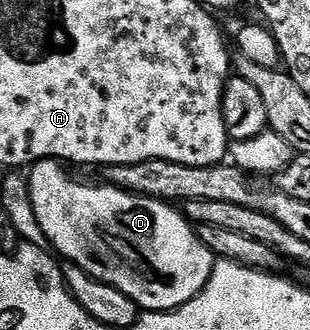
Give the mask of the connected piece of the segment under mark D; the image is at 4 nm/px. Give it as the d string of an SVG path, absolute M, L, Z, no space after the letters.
M36 161L28 169L36 222L50 240L50 249L59 258L79 265L97 281L116 287L116 291L124 291L128 299L138 304L139 310L151 313L169 313L171 309L178 309L206 286L214 270L214 252L198 238L197 228L178 229L180 213L174 210L177 208L171 202L160 201L156 197L141 197L105 183L81 185L62 169L65 168L56 161Z

